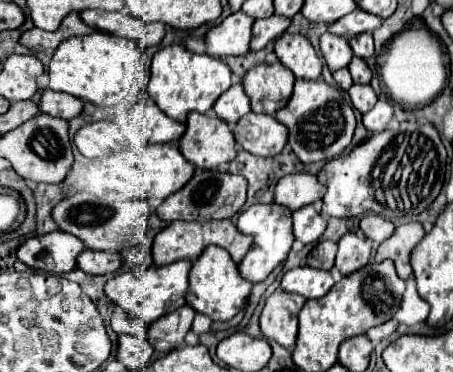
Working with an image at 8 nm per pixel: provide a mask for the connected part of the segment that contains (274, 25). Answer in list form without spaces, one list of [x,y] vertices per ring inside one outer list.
[[[269,16],[269,18],[261,18],[255,20],[253,24],[253,36],[251,36],[251,52],[263,50],[271,40],[275,40],[277,36],[281,36],[287,26],[289,26],[289,18],[283,16]]]

